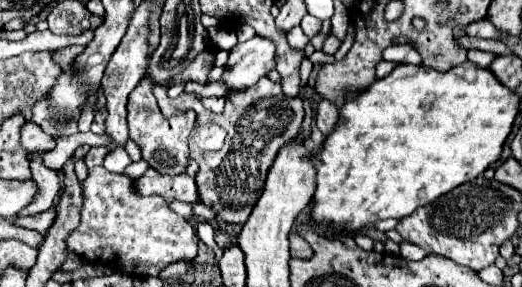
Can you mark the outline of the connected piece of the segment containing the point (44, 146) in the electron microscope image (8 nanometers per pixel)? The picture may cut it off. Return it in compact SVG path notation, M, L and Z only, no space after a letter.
M25 124L23 130L21 130L21 146L27 148L29 154L35 154L35 152L47 152L55 146L55 140L47 134L41 132L41 128L35 128L33 124Z

